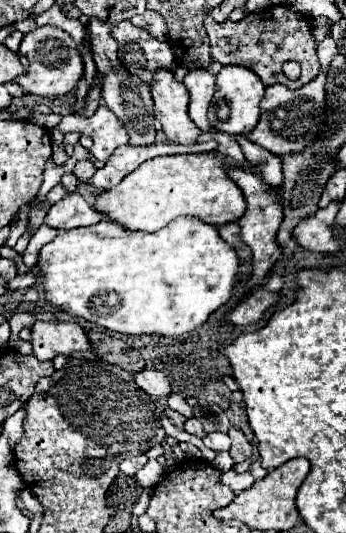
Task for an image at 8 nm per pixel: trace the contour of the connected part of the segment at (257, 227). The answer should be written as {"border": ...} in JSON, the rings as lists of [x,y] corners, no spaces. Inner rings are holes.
{"border":[[[226,166],[226,172],[228,176],[240,186],[240,190],[244,192],[244,198],[246,198],[246,212],[244,216],[238,220],[240,228],[242,228],[242,240],[252,248],[252,262],[254,262],[254,272],[252,272],[252,280],[250,284],[256,286],[256,284],[262,284],[262,278],[270,272],[270,268],[274,266],[274,262],[280,258],[282,250],[280,246],[276,244],[276,232],[278,232],[278,226],[282,222],[282,186],[270,186],[266,184],[256,172],[248,170],[248,168],[234,168],[234,166]]]}

